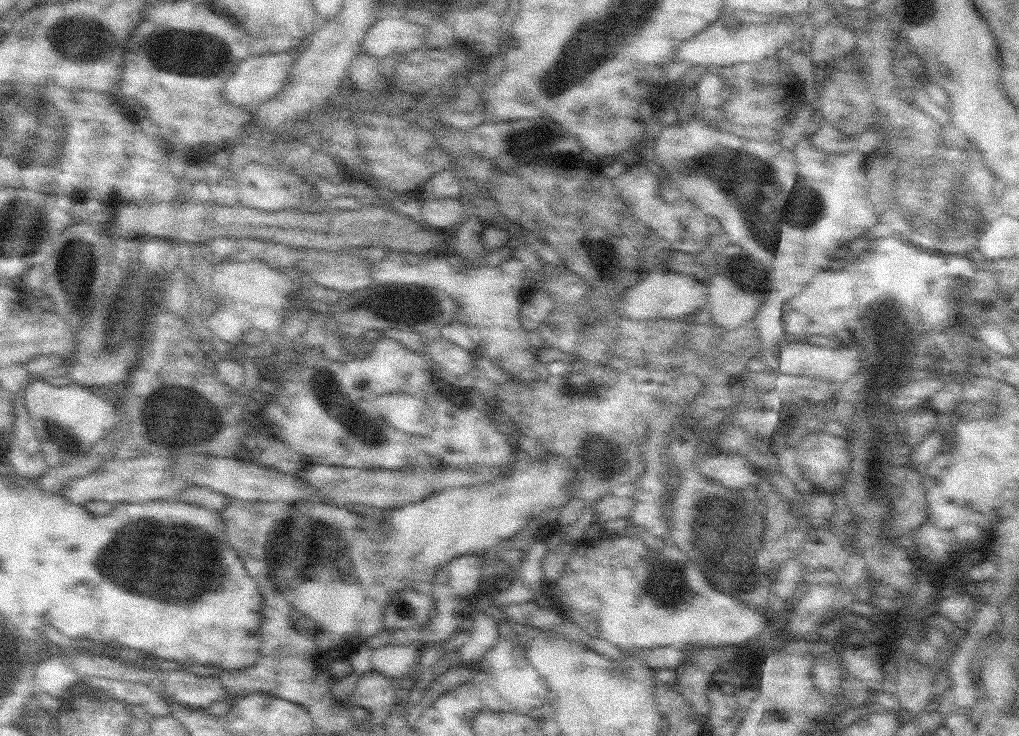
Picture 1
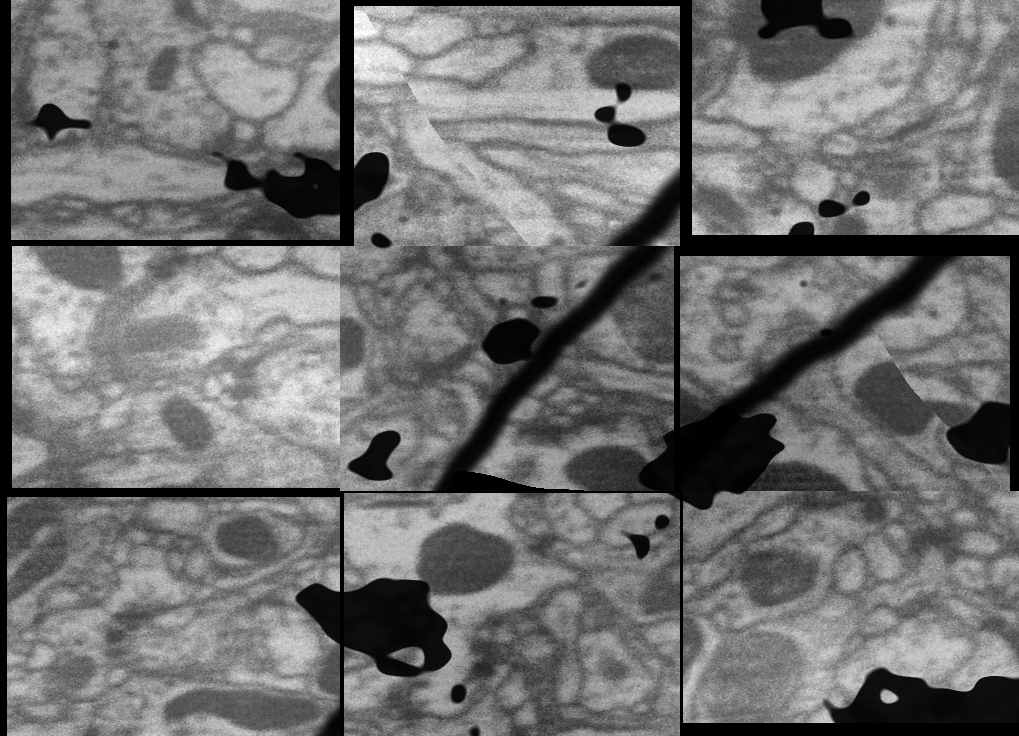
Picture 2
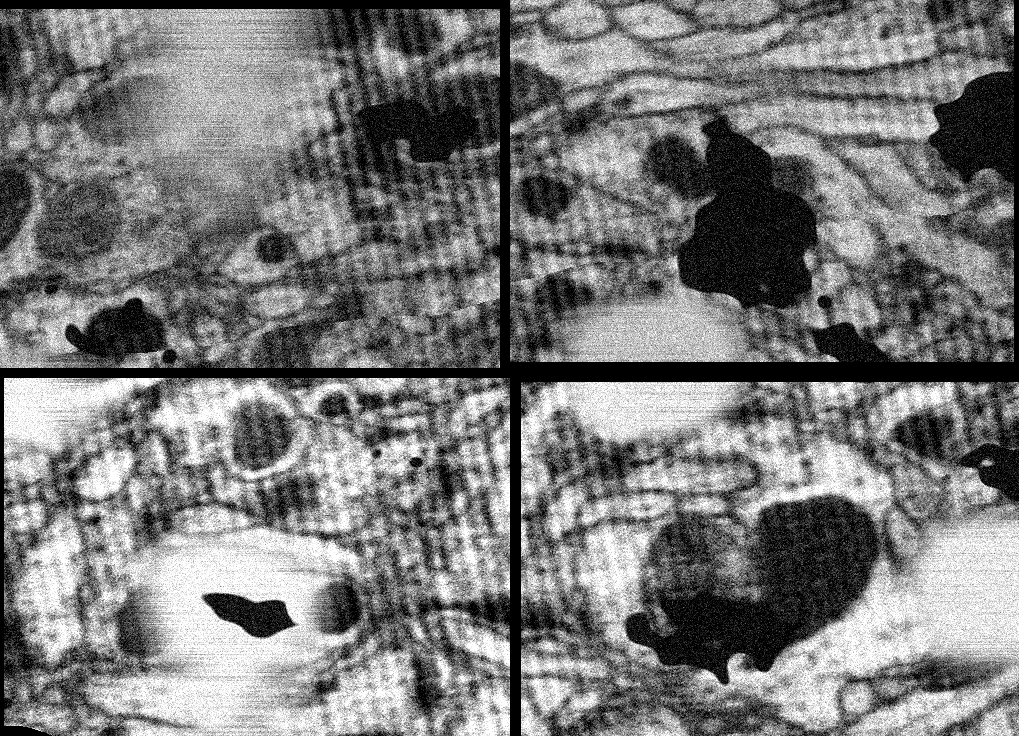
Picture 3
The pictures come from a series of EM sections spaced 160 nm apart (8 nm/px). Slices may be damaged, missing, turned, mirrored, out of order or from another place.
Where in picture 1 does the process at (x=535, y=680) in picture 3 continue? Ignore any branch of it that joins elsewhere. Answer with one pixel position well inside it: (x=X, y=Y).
(x=497, y=731)

